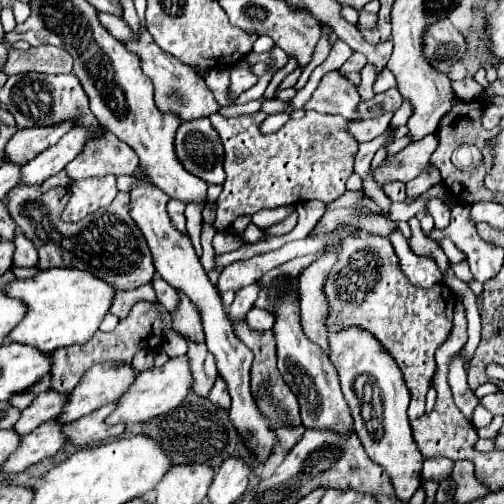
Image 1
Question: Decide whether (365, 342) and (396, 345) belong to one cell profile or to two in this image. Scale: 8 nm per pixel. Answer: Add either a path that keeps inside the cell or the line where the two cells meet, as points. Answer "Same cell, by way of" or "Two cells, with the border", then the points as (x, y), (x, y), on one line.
Two cells, with the border (331, 333), (351, 325), (369, 330), (400, 367), (411, 398)

